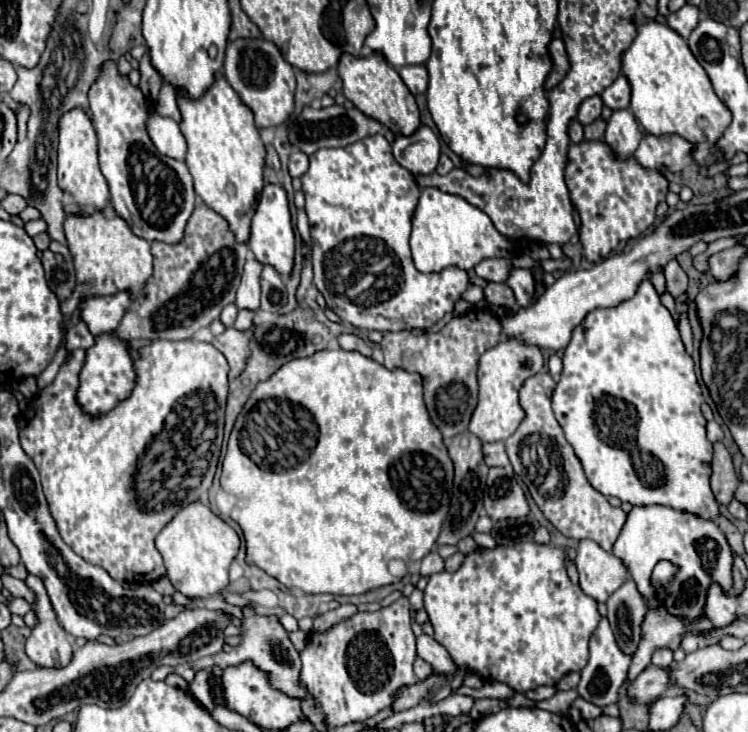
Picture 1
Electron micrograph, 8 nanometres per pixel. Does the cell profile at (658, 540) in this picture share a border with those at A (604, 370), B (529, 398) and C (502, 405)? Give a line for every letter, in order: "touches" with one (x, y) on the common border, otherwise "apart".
A: touches (677, 509)
B: touches (620, 532)
C: apart

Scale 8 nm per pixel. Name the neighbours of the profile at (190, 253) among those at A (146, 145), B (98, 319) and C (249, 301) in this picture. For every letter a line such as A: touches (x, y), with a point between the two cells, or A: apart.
A: touches (183, 229)
B: touches (124, 315)
C: touches (240, 278)

